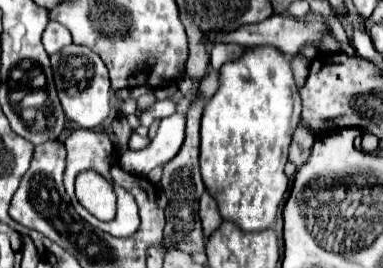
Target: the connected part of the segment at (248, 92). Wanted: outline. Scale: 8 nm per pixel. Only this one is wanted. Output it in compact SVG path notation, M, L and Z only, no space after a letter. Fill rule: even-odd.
M261 45L261 47L245 47L243 55L239 59L235 59L233 63L227 63L219 69L219 89L217 93L209 99L209 103L205 105L203 117L200 124L200 173L205 181L207 191L217 199L219 203L219 213L223 219L233 221L235 225L239 225L243 231L261 231L265 227L271 227L275 223L275 215L281 207L281 201L285 197L287 191L287 177L283 173L283 167L287 163L287 155L289 155L289 145L291 145L291 137L297 129L301 121L301 97L299 97L299 87L295 85L295 77L293 77L293 69L291 69L291 59L285 53L279 53L279 49L271 49L271 45Z

